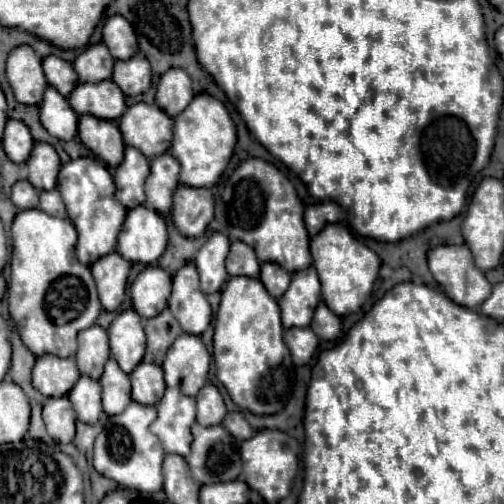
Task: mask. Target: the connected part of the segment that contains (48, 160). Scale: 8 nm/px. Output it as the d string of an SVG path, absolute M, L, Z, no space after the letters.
M37 142L33 148L33 154L29 156L27 168L29 168L29 182L37 190L53 190L57 186L57 174L59 174L59 156L51 144Z

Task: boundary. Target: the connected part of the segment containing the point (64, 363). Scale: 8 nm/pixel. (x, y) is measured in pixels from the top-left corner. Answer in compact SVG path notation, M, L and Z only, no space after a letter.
M43 354L33 368L33 386L45 396L65 396L79 378L75 358L59 358Z

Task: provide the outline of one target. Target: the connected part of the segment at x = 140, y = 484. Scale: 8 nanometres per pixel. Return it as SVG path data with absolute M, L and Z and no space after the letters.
M131 402L121 414L109 416L103 424L103 432L95 440L95 456L93 466L105 478L115 480L119 486L129 490L139 490L143 494L153 494L163 488L161 464L165 452L155 434L151 434L149 424L157 418L157 410L153 406L141 406L139 402Z

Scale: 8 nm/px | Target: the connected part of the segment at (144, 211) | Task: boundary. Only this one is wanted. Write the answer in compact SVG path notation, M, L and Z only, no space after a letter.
M145 206L129 210L125 226L121 228L117 252L129 262L151 264L157 262L167 246L167 224L165 220Z

